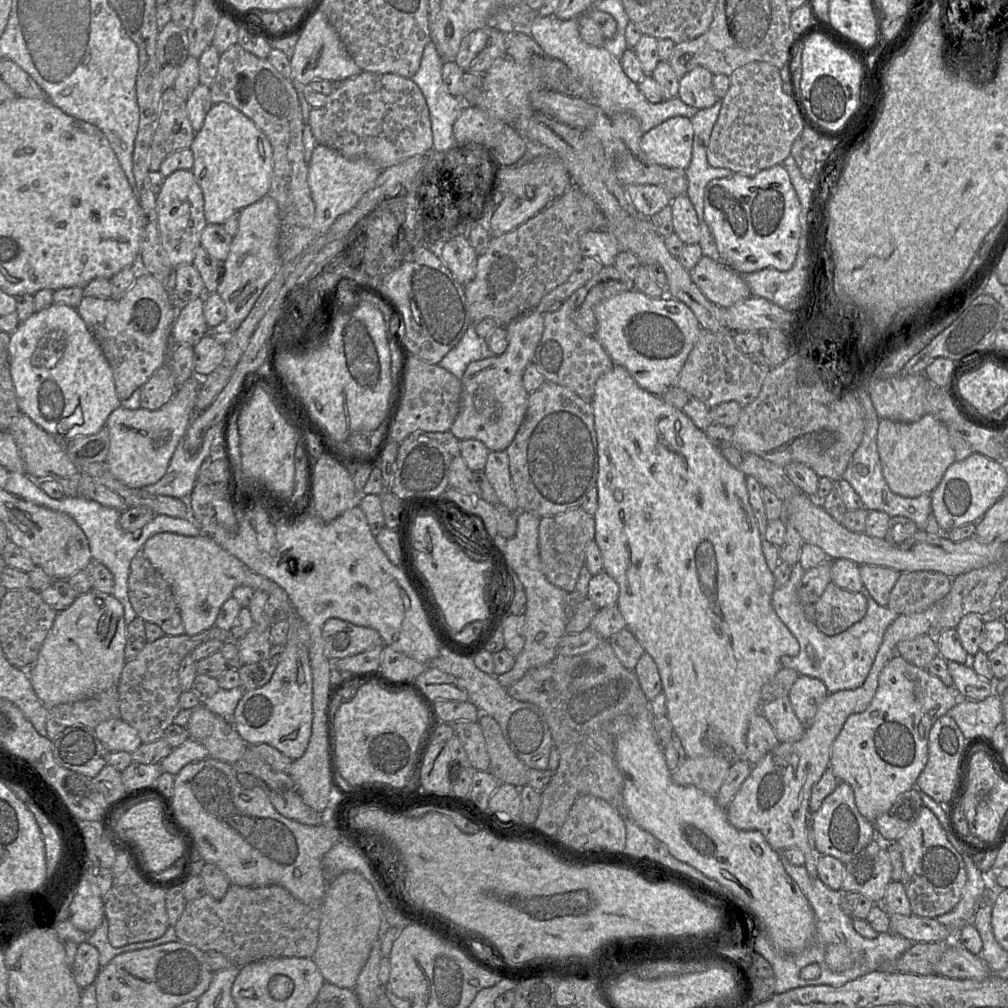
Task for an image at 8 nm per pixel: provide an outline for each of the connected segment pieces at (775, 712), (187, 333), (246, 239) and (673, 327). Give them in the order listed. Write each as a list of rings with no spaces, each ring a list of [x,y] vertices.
[[[787,696],[761,705],[760,713],[772,726],[779,742],[793,742],[800,739],[806,727],[795,715]]]
[[[198,297],[186,304],[177,304],[176,320],[172,326],[172,342],[175,344],[197,344],[207,333],[205,321],[204,297]]]
[[[265,195],[240,211],[239,226],[233,237],[229,254],[222,264],[217,293],[226,306],[224,321],[237,330],[252,310],[255,302],[281,265],[278,252],[280,215],[277,202]]]
[[[635,288],[600,303],[595,307],[594,314],[597,331],[593,337],[607,352],[613,364],[625,368],[642,389],[657,397],[674,385],[701,330],[695,315],[684,303],[673,298],[652,298]]]

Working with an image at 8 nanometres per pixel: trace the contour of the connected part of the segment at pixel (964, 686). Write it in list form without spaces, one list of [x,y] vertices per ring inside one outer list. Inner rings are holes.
[[[947,661],[953,686],[959,694],[971,701],[982,701],[994,693],[994,681],[981,678],[969,664]]]

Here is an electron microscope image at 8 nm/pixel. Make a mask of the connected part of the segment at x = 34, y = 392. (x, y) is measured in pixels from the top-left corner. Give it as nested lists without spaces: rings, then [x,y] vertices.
[[[53,303],[19,323],[10,334],[9,366],[20,411],[56,438],[95,434],[106,425],[110,413],[120,406],[107,358],[76,308],[66,304]]]

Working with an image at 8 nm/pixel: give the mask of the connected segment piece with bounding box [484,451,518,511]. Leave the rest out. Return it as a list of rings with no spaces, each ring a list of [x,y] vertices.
[[[490,451],[484,468],[499,502],[512,511],[518,510],[518,501],[513,489],[506,451]]]

